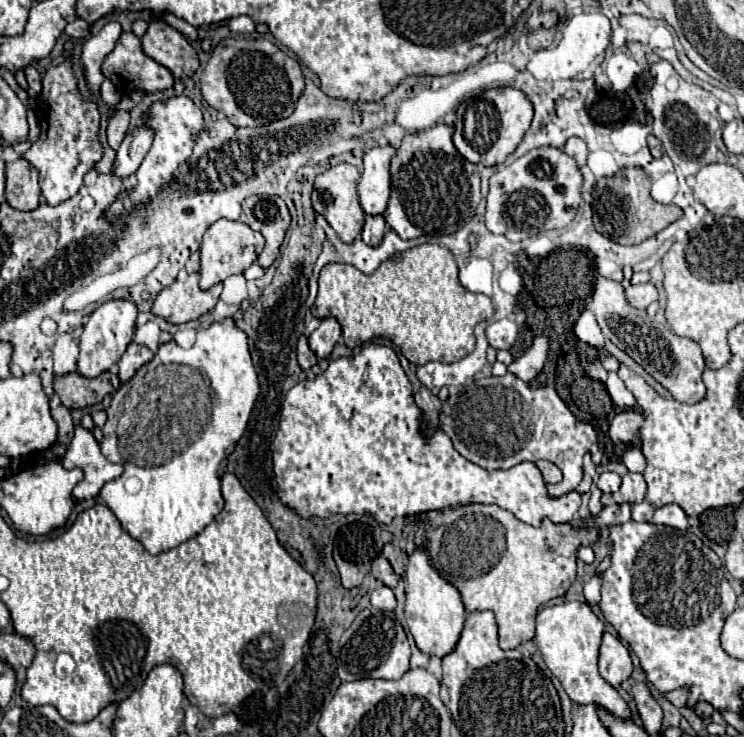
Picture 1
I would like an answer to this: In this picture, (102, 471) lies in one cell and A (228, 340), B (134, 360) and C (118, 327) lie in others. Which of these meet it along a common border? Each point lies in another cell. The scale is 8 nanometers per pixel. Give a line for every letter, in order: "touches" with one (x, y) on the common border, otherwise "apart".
A: touches (111, 462)
B: apart
C: apart

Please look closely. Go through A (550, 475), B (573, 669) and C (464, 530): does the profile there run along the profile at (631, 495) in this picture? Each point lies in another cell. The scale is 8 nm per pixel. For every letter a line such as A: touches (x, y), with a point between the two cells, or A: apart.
A: apart
B: apart
C: touches (624, 502)

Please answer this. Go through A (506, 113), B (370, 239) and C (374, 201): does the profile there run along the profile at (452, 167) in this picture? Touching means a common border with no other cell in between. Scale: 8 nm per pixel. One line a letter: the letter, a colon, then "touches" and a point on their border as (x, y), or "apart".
A: touches (459, 152)
B: touches (385, 221)
C: touches (390, 181)

